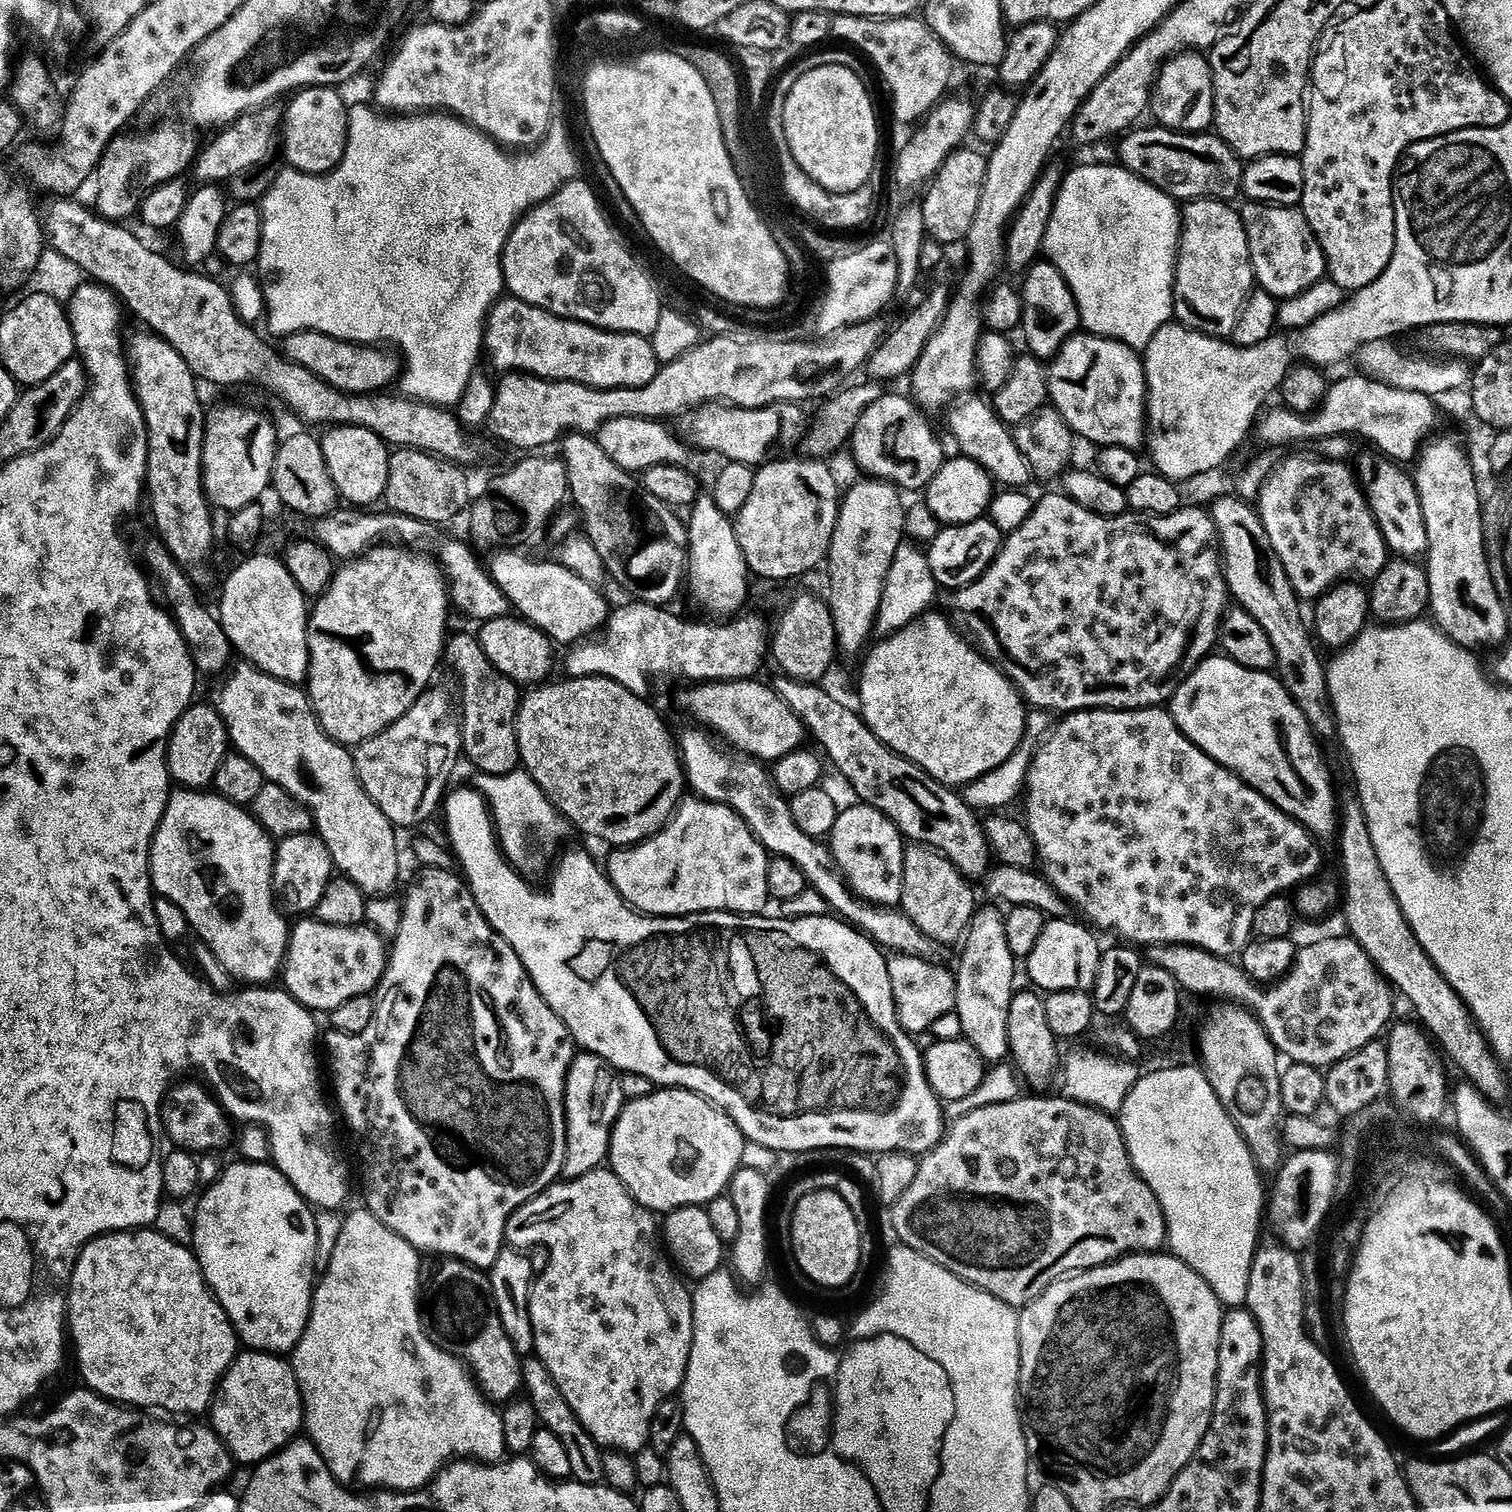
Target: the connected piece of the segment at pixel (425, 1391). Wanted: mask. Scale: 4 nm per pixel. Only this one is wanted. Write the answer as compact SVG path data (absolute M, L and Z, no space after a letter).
M360 1206L357 1212L345 1215L343 1221L344 1225L330 1261L330 1268L319 1277L315 1285L308 1325L290 1356L290 1363L296 1371L298 1386L304 1399L304 1428L307 1439L312 1441L318 1454L322 1454L326 1466L332 1471L332 1476L337 1482L356 1490L419 1492L427 1489L443 1468L449 1467L457 1460L503 1461L506 1456L506 1439L503 1434L501 1409L493 1401L482 1398L480 1385L476 1383L464 1361L437 1346L426 1327L426 1320L422 1315L422 1284L420 1288L421 1253L417 1252L414 1246L410 1246L406 1238L394 1234L394 1230L387 1228L375 1214L368 1211L367 1207Z

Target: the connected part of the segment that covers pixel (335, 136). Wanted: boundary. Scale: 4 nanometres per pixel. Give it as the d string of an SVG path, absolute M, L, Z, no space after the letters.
M335 87L306 88L297 91L287 101L288 108L283 111L282 138L284 134L284 156L297 172L308 172L312 176L326 176L342 162L348 145L349 105L339 96Z

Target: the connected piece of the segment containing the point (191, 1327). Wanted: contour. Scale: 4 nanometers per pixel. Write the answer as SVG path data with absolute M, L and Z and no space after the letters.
M133 1230L131 1232L110 1232L106 1236L98 1236L85 1244L78 1262L72 1271L72 1283L66 1293L68 1297L68 1315L66 1328L70 1333L70 1344L76 1347L76 1360L80 1363L80 1376L83 1387L89 1392L98 1393L104 1400L110 1400L133 1410L155 1410L160 1412L173 1412L176 1416L200 1416L209 1411L212 1399L220 1379L226 1370L236 1361L238 1355L238 1337L236 1328L230 1322L226 1310L221 1306L215 1296L208 1289L207 1282L196 1260L195 1251L187 1244L179 1244L162 1233L155 1230Z

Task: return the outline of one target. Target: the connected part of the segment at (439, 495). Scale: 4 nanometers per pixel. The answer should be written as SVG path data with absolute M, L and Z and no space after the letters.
M396 448L388 457L388 477L383 503L389 513L405 515L433 526L448 524L455 516L465 515L469 507L468 476L463 467L440 456L416 448Z

